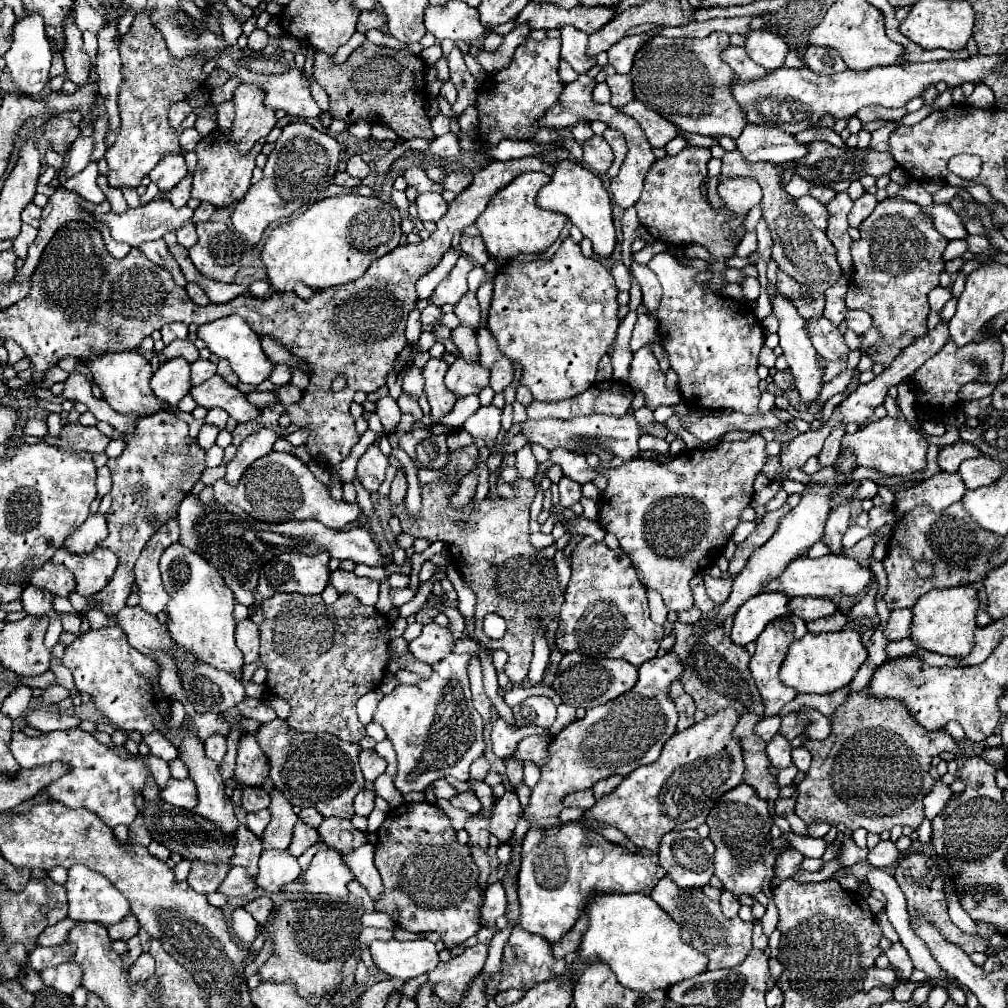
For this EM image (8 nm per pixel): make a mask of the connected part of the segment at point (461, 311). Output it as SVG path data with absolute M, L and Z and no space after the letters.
M467 293L467 295L461 299L461 303L455 305L455 315L459 317L461 325L467 325L467 327L471 327L473 331L477 331L481 311L479 311L479 303L477 303L475 293Z

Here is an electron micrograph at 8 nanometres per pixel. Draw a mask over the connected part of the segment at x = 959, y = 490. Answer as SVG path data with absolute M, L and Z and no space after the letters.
M937 473L921 483L915 483L911 487L903 487L895 493L895 517L905 517L913 507L925 503L931 507L933 513L941 515L945 507L949 507L955 501L961 501L965 493L965 483L959 473Z

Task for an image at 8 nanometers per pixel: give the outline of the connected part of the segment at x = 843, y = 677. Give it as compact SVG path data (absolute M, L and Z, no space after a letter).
M853 629L835 633L805 633L805 637L789 647L779 675L783 685L793 687L797 693L833 693L851 683L865 659L867 649L861 643L861 635Z

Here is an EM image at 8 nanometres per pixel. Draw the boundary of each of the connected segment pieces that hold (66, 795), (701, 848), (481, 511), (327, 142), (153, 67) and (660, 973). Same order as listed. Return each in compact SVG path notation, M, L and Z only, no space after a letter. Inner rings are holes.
M81 729L55 731L55 733L45 733L41 737L27 737L25 733L17 731L17 733L13 733L11 753L23 769L31 769L31 767L45 765L51 761L71 763L73 771L63 775L55 783L51 783L51 787L47 787L49 795L55 801L61 801L71 809L87 807L109 827L115 827L119 823L123 823L123 825L133 823L133 819L139 813L133 799L137 793L143 791L145 779L151 773L143 761L121 759L113 749L101 745L93 735L89 735Z
M671 831L663 837L659 863L679 887L703 887L713 877L715 845L697 831Z
M467 445L457 451L449 451L445 467L453 467L453 473L443 475L437 481L421 485L421 515L409 517L405 503L393 505L391 511L401 521L403 533L413 537L425 537L429 541L441 539L453 563L461 571L465 585L475 593L475 633L485 647L503 649L509 653L505 673L513 683L521 683L527 677L533 655L533 631L537 623L547 625L551 617L557 617L563 605L563 591L559 591L555 563L539 557L537 549L529 543L529 507L535 499L537 485L527 479L513 481L513 499L489 499L481 503L469 503L467 507L451 507L451 497L457 493L459 481L469 475L477 465L477 447ZM457 479L457 481L455 481ZM465 521L469 529L459 529L457 523ZM487 613L497 613L505 619L507 631L501 639L493 641L481 631L481 621Z
M289 123L283 127L277 147L267 157L263 179L245 193L243 201L237 203L231 213L233 227L241 233L245 243L255 247L271 223L285 221L299 213L299 209L311 207L317 201L317 195L333 183L341 153L341 143L307 123Z
M135 15L135 21L127 35L121 37L121 65L123 65L123 83L119 87L119 113L121 127L113 147L107 149L107 181L111 187L139 187L141 179L169 153L181 153L177 133L171 131L167 121L169 107L175 101L187 99L189 93L205 85L203 77L203 59L201 55L175 59L165 43L163 35L151 27L147 15Z
M631 893L631 895L595 895L591 903L587 905L585 913L589 915L591 923L589 929L583 935L579 957L585 961L605 961L609 963L611 971L617 975L617 981L625 987L631 987L635 991L655 991L655 989L669 989L679 981L691 979L703 971L707 971L707 957L695 947L691 947L687 941L681 939L681 927L675 923L649 895L645 893Z

